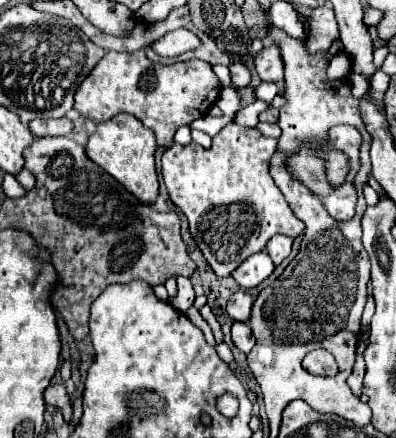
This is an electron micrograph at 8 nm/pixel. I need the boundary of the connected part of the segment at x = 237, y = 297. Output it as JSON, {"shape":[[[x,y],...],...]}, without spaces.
{"shape":[[[235,291],[227,303],[227,313],[233,321],[247,323],[251,317],[251,305],[253,305],[253,295],[245,291]]]}

